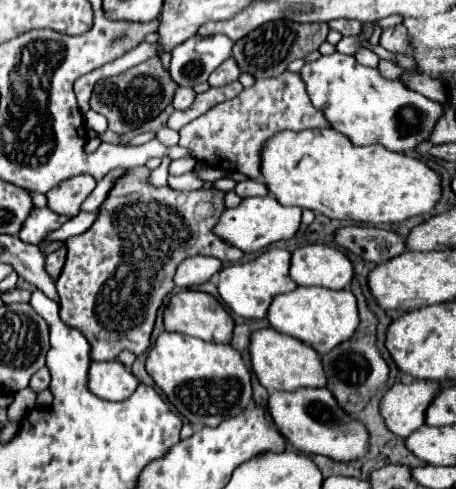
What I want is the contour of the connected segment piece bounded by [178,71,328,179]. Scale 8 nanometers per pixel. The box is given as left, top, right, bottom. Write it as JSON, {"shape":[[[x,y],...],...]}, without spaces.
{"shape":[[[286,71],[278,77],[256,81],[234,99],[212,107],[208,113],[182,127],[178,145],[188,149],[190,157],[202,165],[238,171],[248,179],[260,179],[260,151],[268,135],[272,137],[284,129],[302,131],[312,127],[328,127],[328,123],[324,115],[312,107],[300,75]]]}

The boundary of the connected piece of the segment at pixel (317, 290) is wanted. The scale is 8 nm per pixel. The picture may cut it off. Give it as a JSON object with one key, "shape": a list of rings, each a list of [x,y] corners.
{"shape":[[[298,287],[290,293],[276,295],[268,309],[268,319],[276,331],[308,343],[320,355],[350,339],[360,323],[356,297],[348,289],[328,291],[326,287]]]}

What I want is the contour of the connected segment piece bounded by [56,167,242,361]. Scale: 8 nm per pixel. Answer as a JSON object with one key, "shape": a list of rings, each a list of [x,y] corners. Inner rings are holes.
{"shape":[[[136,167],[136,169],[130,169],[126,177],[122,177],[114,189],[110,191],[108,199],[102,203],[102,211],[98,215],[98,219],[94,221],[94,225],[78,235],[78,237],[72,237],[70,241],[66,241],[66,249],[68,249],[68,259],[66,259],[66,265],[64,265],[64,271],[60,275],[60,279],[56,281],[56,287],[58,287],[58,297],[60,297],[60,317],[66,325],[72,325],[76,329],[80,329],[86,339],[90,341],[92,345],[92,361],[112,361],[118,357],[120,351],[128,349],[132,351],[134,355],[140,355],[144,353],[148,347],[150,347],[150,335],[152,335],[152,329],[154,329],[154,319],[156,319],[156,313],[158,313],[158,307],[162,305],[164,297],[174,289],[174,271],[176,267],[180,265],[180,261],[184,261],[186,257],[194,257],[194,255],[212,255],[220,261],[238,261],[242,259],[242,251],[240,249],[234,249],[230,245],[226,245],[224,241],[220,241],[214,233],[212,233],[212,227],[218,223],[218,217],[220,213],[224,211],[224,193],[222,191],[216,191],[216,189],[206,189],[206,191],[172,191],[170,187],[162,187],[162,189],[156,189],[152,185],[148,185],[148,175],[150,171],[146,167]]]}

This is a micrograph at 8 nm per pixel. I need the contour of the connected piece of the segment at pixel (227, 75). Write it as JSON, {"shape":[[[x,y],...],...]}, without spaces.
{"shape":[[[230,57],[228,61],[224,61],[212,75],[210,75],[210,79],[208,79],[208,83],[210,83],[210,87],[220,87],[220,85],[228,85],[228,83],[232,83],[232,81],[236,81],[238,79],[238,75],[240,75],[240,71],[238,71],[238,65],[236,65],[236,61]]]}

